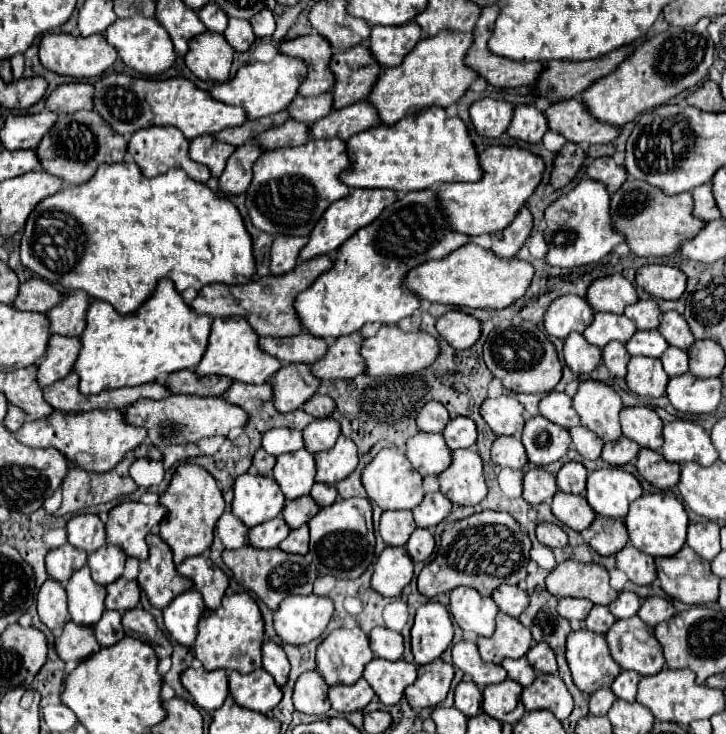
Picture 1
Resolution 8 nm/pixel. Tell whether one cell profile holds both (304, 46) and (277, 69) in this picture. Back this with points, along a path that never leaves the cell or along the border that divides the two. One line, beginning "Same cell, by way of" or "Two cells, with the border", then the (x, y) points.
Two cells, with the border (279, 53), (300, 59), (304, 62), (305, 67), (307, 67), (307, 74), (300, 88), (298, 88), (298, 95)

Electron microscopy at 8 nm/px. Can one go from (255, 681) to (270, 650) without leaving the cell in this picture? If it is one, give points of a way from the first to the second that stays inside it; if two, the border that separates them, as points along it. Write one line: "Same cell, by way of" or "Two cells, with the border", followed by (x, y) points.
Two cells, with the border (261, 667), (264, 668), (266, 672), (269, 672), (274, 677), (276, 684), (279, 687), (281, 687)

